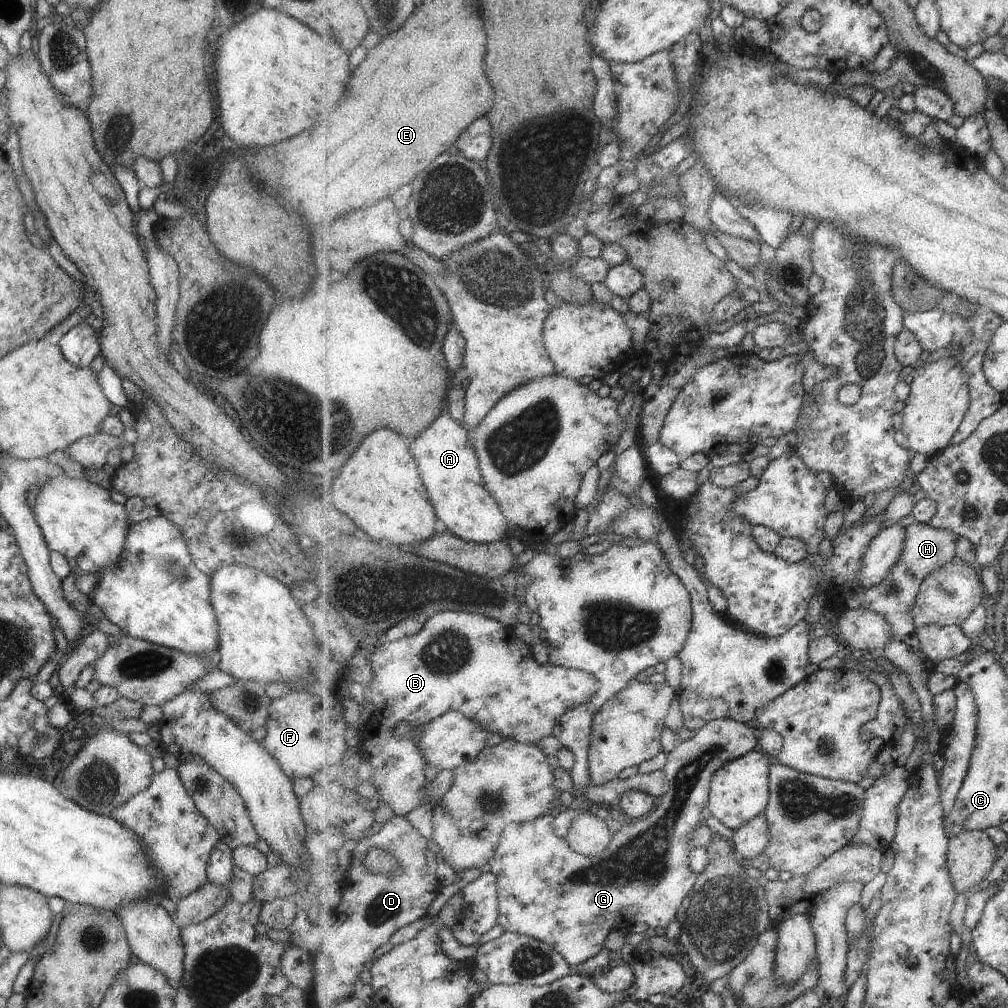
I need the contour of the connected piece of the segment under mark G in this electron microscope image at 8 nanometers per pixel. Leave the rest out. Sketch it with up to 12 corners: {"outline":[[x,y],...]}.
{"outline":[[709,721],[651,816],[588,857],[555,813],[505,826],[505,931],[574,968],[635,922],[677,920],[714,772],[759,748]]}

